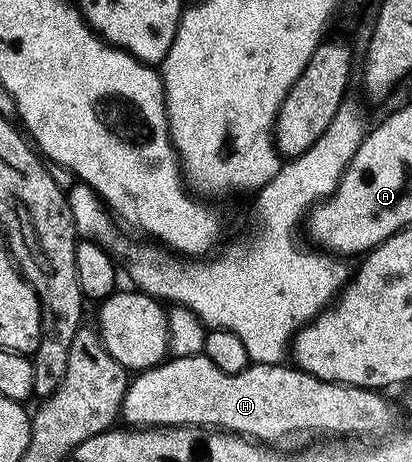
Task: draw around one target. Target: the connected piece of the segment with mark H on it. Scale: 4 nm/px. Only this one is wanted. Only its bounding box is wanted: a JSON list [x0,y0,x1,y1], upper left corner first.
[122,354,392,446]

